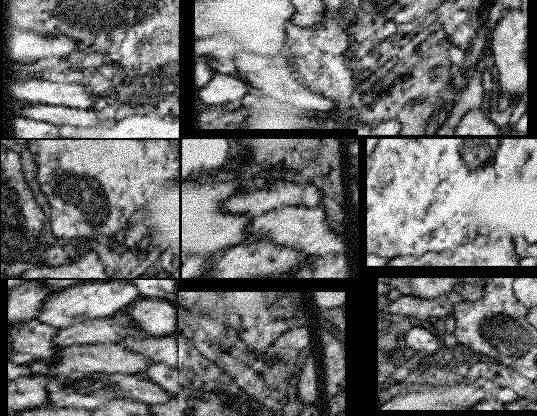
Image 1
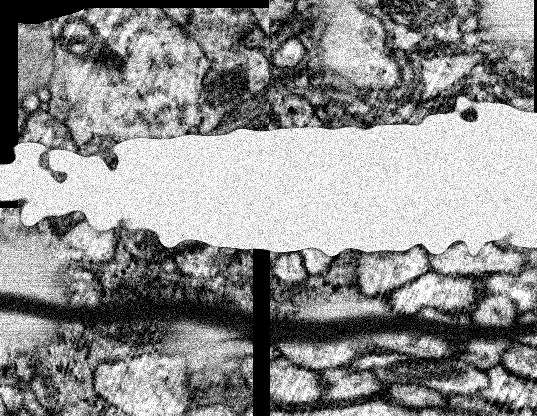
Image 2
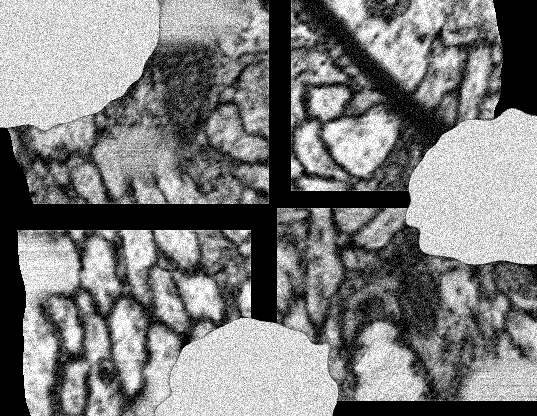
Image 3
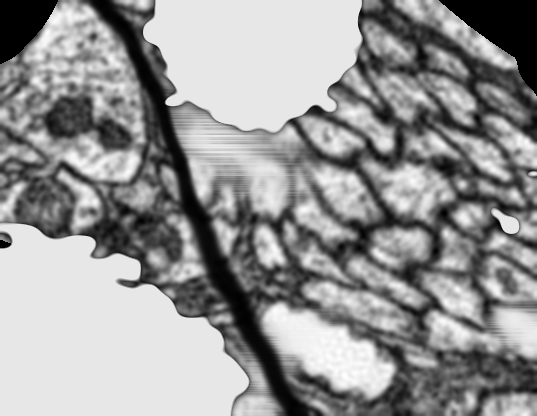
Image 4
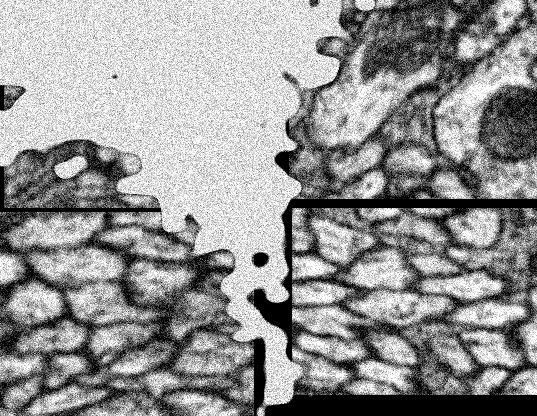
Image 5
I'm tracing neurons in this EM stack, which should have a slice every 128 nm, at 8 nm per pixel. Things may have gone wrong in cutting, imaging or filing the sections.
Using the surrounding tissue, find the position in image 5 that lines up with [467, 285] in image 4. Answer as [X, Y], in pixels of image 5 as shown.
[27, 283]

